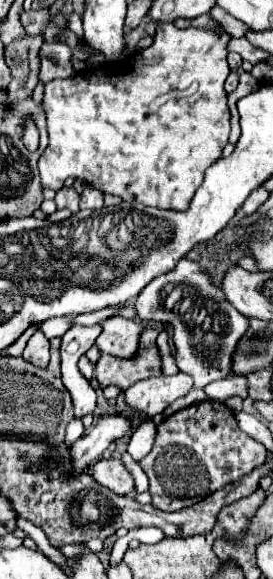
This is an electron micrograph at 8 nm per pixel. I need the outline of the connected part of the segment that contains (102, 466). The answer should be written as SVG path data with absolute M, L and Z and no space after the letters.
M99 459L93 465L93 479L121 495L129 495L135 489L133 477L119 459Z

